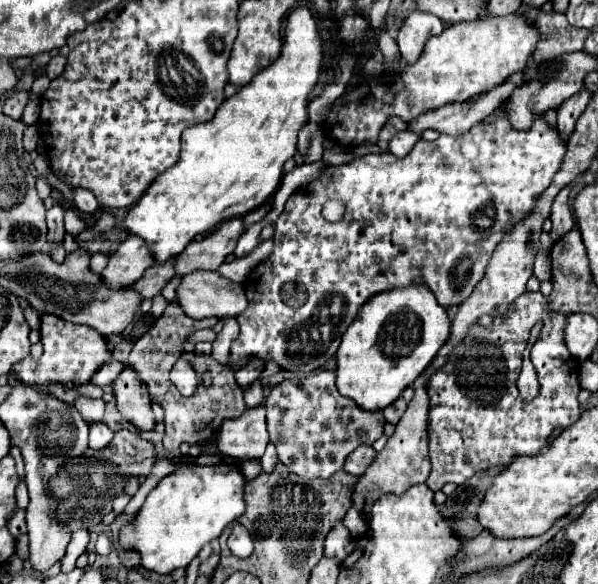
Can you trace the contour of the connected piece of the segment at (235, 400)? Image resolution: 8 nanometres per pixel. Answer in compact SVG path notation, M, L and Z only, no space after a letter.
M172 303L166 307L164 315L156 321L156 325L146 331L132 347L130 351L130 361L128 365L134 367L138 373L138 379L148 387L150 399L162 405L166 413L166 435L164 435L164 447L170 451L176 451L182 443L188 445L210 445L216 443L218 431L226 419L240 417L246 411L246 403L242 399L242 389L234 379L216 379L212 385L200 385L192 397L182 397L174 383L168 379L168 371L172 369L174 361L182 357L182 343L186 341L186 335L198 329L208 329L216 325L216 317L210 319L190 319L182 313L180 305Z

